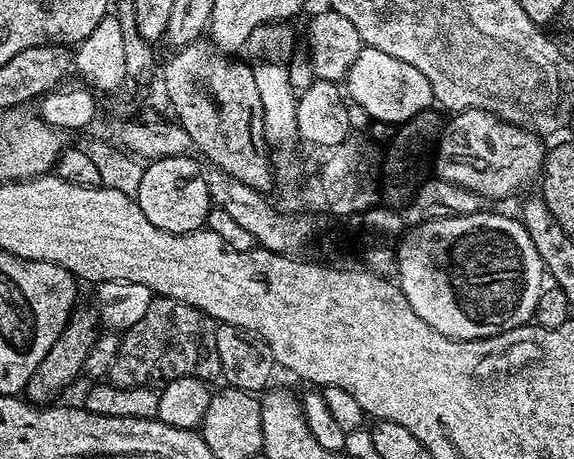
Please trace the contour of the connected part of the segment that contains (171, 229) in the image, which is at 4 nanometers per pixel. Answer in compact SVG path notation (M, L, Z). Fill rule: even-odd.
M178 155L152 159L144 166L140 188L133 198L141 213L145 213L145 217L149 217L149 221L153 221L157 229L165 229L165 233L174 235L187 235L191 231L200 230L206 224L213 204L209 185L203 176L204 168L199 167L198 162L200 160L191 155Z

